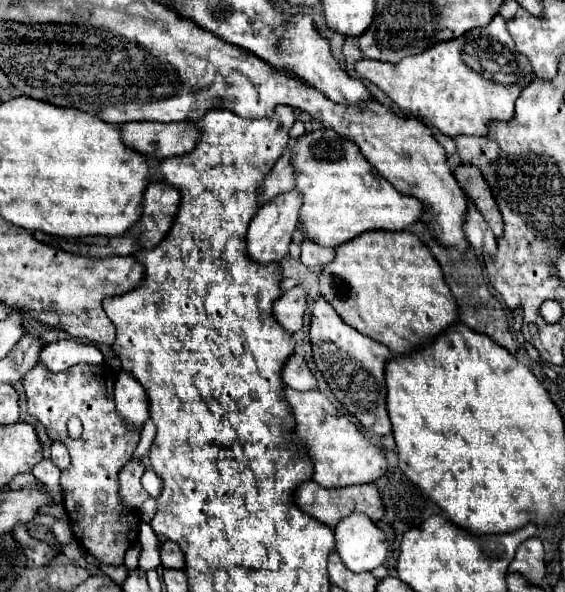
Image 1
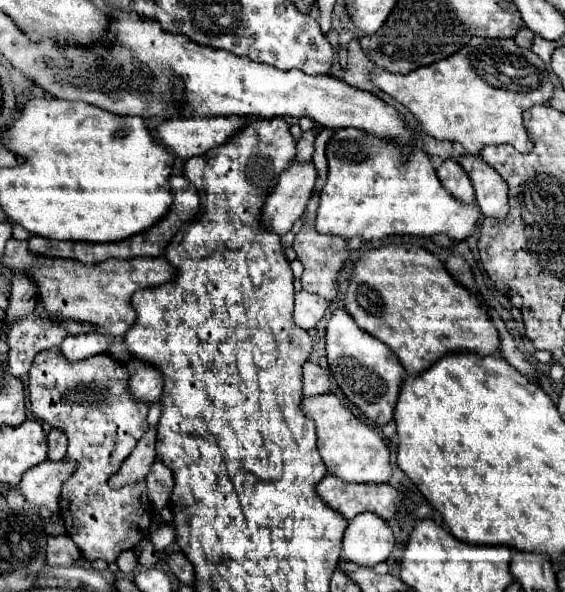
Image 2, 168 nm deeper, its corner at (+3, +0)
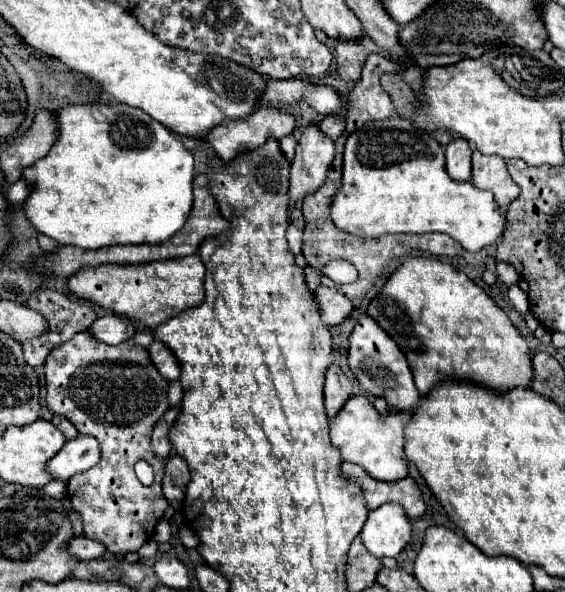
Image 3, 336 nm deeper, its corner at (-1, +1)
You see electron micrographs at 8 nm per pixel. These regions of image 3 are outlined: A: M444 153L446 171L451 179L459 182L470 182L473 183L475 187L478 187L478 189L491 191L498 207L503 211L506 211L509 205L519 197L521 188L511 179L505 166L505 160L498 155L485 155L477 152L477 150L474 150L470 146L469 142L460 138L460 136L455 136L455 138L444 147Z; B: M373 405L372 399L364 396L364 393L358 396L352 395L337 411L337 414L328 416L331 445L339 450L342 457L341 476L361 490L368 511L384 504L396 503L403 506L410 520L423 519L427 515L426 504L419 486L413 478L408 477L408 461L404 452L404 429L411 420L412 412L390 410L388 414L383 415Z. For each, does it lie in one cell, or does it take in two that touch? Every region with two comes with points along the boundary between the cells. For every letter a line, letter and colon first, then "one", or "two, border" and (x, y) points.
A: two, border (473, 149), (471, 151), (470, 182)
B: two, border (342, 462), (355, 462), (370, 476), (378, 480), (393, 481), (407, 476)

